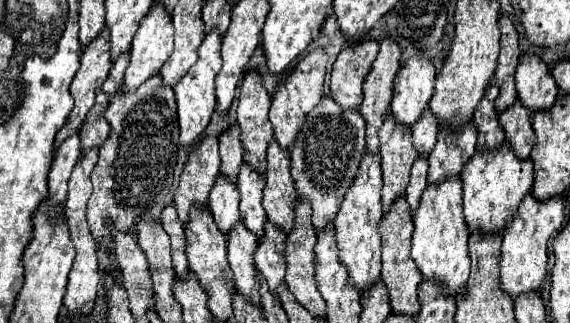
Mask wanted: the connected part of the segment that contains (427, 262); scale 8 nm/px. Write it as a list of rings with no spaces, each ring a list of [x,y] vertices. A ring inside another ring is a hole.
[[[448,177],[442,183],[434,183],[428,185],[426,191],[422,193],[420,205],[416,209],[416,213],[412,215],[414,219],[414,237],[412,237],[412,259],[416,261],[420,273],[424,279],[438,279],[444,281],[446,289],[456,295],[458,291],[464,289],[466,281],[468,281],[468,273],[470,273],[470,255],[468,255],[468,225],[462,213],[462,179],[460,177]]]

